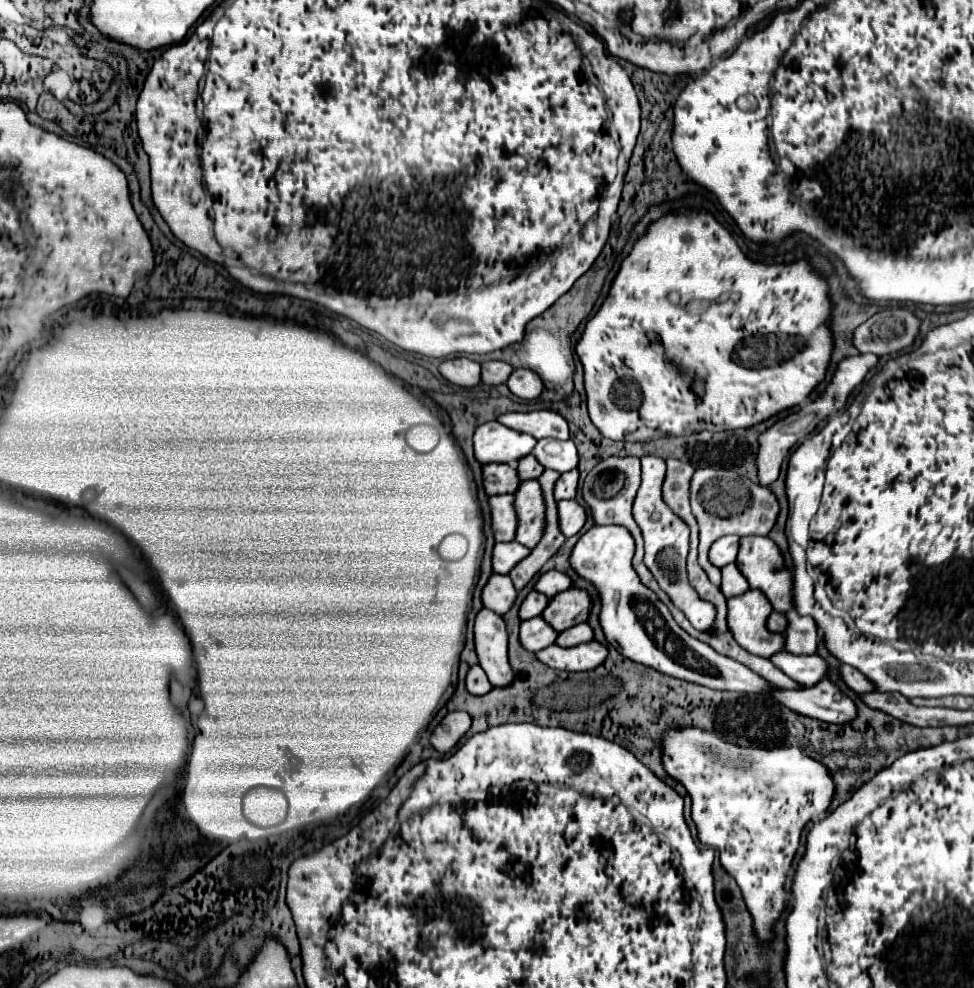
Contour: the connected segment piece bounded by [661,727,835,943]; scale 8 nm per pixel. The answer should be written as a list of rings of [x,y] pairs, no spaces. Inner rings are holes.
[[[697,727],[665,729],[661,735],[661,755],[665,773],[679,781],[691,795],[691,819],[697,825],[699,841],[719,851],[721,867],[737,881],[743,893],[743,901],[753,917],[753,927],[759,931],[759,943],[771,943],[775,937],[773,925],[787,907],[785,875],[799,849],[801,831],[807,821],[825,813],[833,801],[835,783],[829,769],[809,759],[799,747],[737,747]]]

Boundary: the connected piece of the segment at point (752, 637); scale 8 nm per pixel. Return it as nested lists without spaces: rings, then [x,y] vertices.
[[[749,589],[739,597],[731,597],[727,599],[727,607],[729,629],[745,651],[769,659],[785,649],[783,635],[769,633],[765,627],[765,619],[771,615],[773,607],[761,591]]]

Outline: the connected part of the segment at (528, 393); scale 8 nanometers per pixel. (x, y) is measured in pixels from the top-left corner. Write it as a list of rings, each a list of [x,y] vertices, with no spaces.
[[[515,369],[507,381],[507,387],[511,389],[513,395],[517,395],[519,399],[537,399],[543,391],[543,381],[541,377],[531,371],[531,369]]]

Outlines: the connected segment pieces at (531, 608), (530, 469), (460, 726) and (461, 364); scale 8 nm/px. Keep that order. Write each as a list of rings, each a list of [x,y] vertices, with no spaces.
[[[531,591],[531,593],[527,595],[527,599],[523,601],[521,609],[519,609],[519,617],[521,617],[521,621],[525,621],[525,619],[533,619],[533,617],[541,615],[541,613],[545,611],[547,603],[549,603],[549,599],[547,599],[543,593],[539,593],[539,591]]]
[[[527,455],[519,461],[517,471],[519,471],[519,477],[523,481],[527,481],[527,479],[537,479],[537,475],[541,475],[541,471],[545,471],[545,467],[541,467],[541,463],[537,463],[537,459],[533,455]]]
[[[465,711],[447,713],[433,731],[431,745],[439,753],[449,753],[459,743],[459,739],[469,731],[469,727],[471,727],[471,717]]]
[[[467,357],[445,359],[439,365],[439,371],[445,379],[449,379],[451,383],[461,385],[461,387],[473,387],[481,381],[481,365]]]

